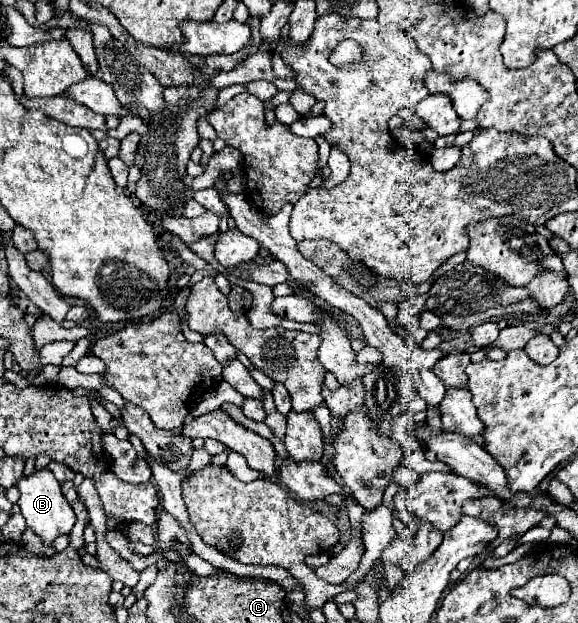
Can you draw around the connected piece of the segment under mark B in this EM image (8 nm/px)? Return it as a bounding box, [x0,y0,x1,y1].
[17,469,77,545]

